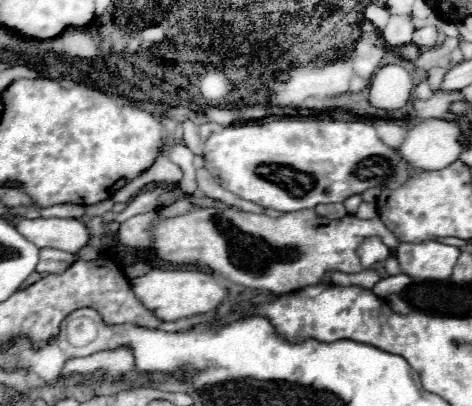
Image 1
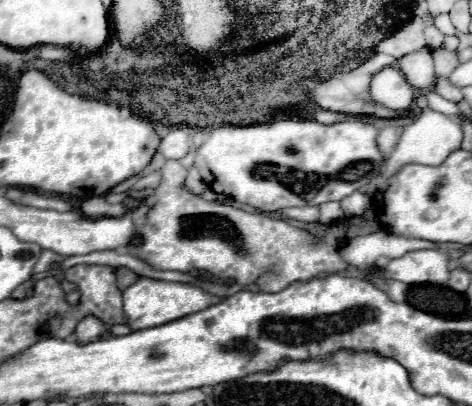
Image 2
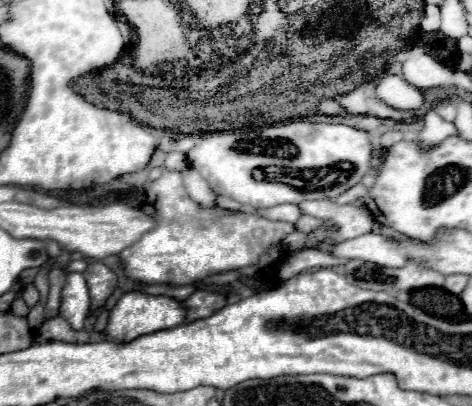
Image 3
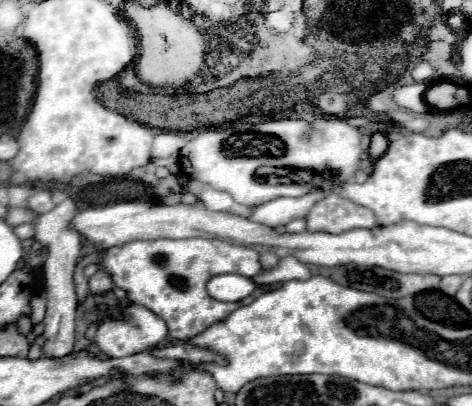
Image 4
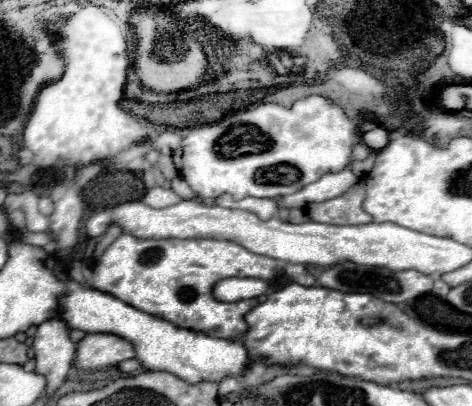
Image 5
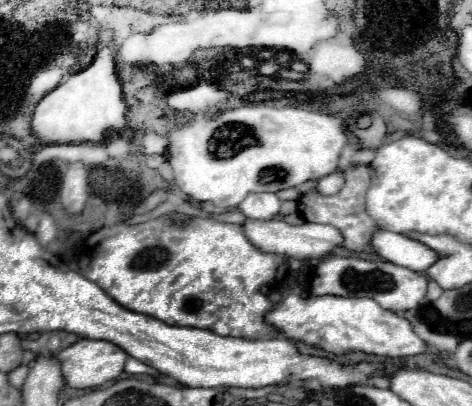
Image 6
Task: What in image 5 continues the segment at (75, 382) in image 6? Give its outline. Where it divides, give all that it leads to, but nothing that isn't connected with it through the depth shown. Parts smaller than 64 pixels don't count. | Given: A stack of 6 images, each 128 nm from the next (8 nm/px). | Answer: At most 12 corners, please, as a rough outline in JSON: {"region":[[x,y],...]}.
{"region":[[86,334],[74,364],[108,370],[134,358],[116,334]]}

